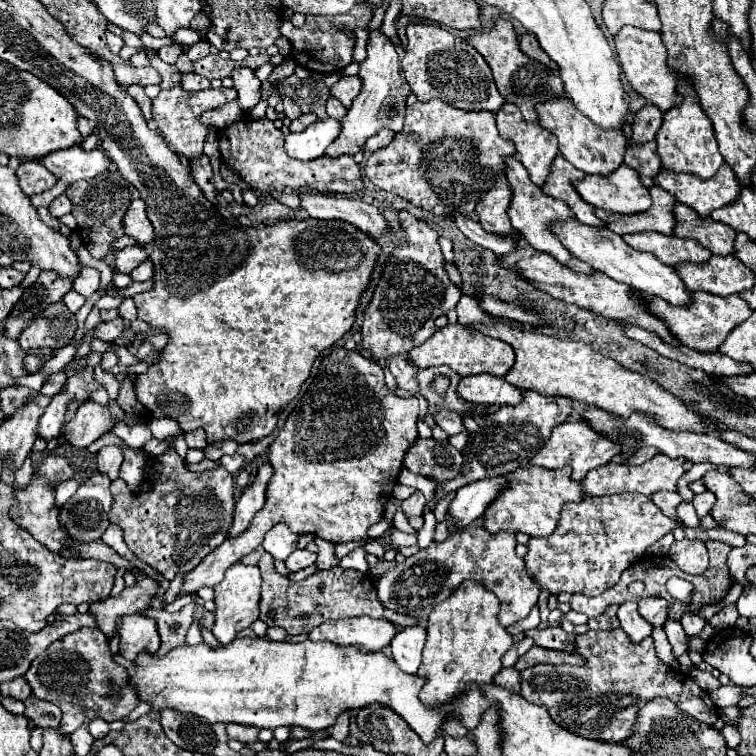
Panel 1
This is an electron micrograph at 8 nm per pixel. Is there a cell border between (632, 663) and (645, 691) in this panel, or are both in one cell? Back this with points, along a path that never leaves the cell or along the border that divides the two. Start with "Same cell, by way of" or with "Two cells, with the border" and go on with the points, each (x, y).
Same cell, by way of (628, 671)

